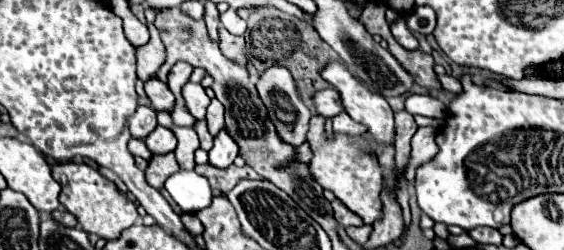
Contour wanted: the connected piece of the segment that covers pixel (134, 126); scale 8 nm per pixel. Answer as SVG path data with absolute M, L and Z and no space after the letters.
M140 105L136 109L136 113L128 119L130 123L130 133L134 139L146 139L158 125L156 121L156 111L152 107L146 107L146 105Z

